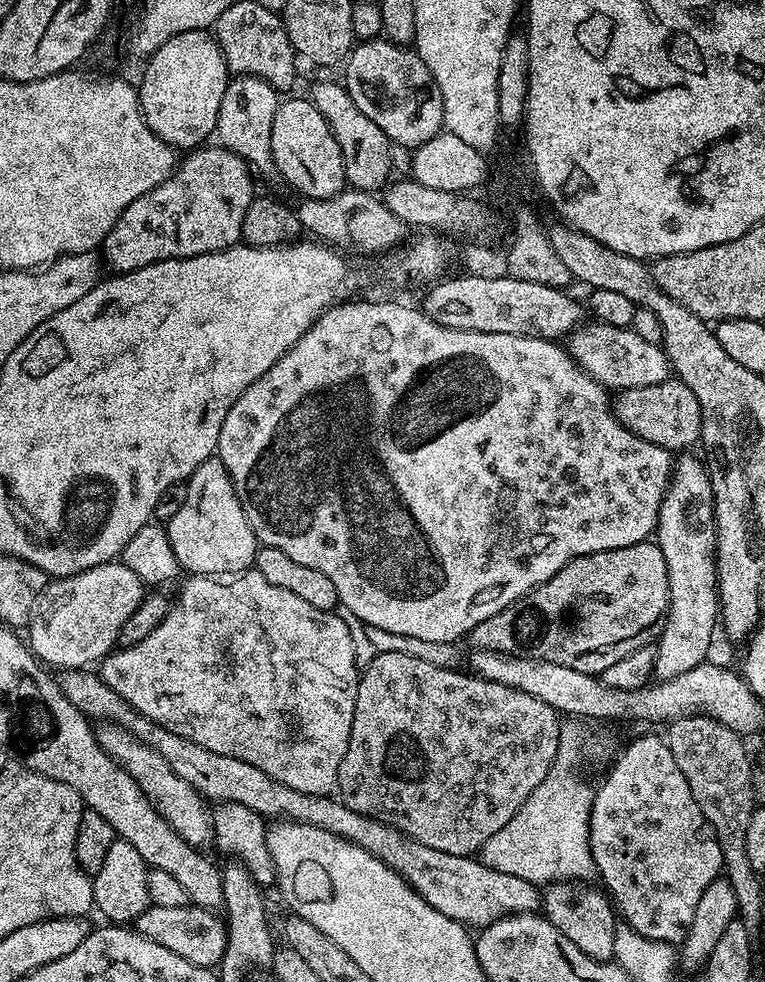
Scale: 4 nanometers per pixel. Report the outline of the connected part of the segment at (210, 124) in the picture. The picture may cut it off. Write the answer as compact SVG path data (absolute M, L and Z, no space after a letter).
M190 30L182 34L174 34L152 56L147 57L144 77L138 83L140 93L140 109L154 134L177 150L192 150L203 145L208 135L217 131L219 107L223 95L226 94L230 81L230 73L220 43L208 30Z

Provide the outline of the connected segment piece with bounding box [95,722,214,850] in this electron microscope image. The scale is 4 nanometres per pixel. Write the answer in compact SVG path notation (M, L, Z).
M101 723L95 729L95 734L102 750L106 750L106 754L110 754L110 758L119 762L126 770L126 774L130 774L130 778L134 778L134 782L138 782L142 794L146 794L146 798L154 806L154 810L158 810L158 814L162 814L162 818L166 818L166 822L170 822L170 826L174 826L174 830L187 844L200 850L205 847L203 844L207 840L209 843L213 839L212 818L205 797L196 792L194 786L190 786L190 782L178 778L178 774L174 774L174 770L170 770L170 765L166 762L166 758L162 758L162 754L158 754L150 746L141 744L140 739L134 734L117 728L115 724Z

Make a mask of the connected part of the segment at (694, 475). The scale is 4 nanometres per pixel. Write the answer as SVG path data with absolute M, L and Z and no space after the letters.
M692 454L681 455L672 465L672 479L664 491L654 533L654 543L662 550L662 558L666 558L668 575L666 623L663 625L664 633L660 636L660 646L654 650L654 672L660 680L672 679L705 663L709 659L708 651L712 648L712 635L718 632L720 602L716 594L716 517L712 506L712 483L705 461L699 455L688 455Z

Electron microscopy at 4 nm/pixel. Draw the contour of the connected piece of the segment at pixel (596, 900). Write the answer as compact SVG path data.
M570 880L547 885L542 892L542 912L555 928L562 930L562 934L574 942L574 946L578 946L578 950L582 950L582 954L590 954L590 958L595 960L611 961L614 957L618 913L611 899L599 887L588 887L592 886Z

